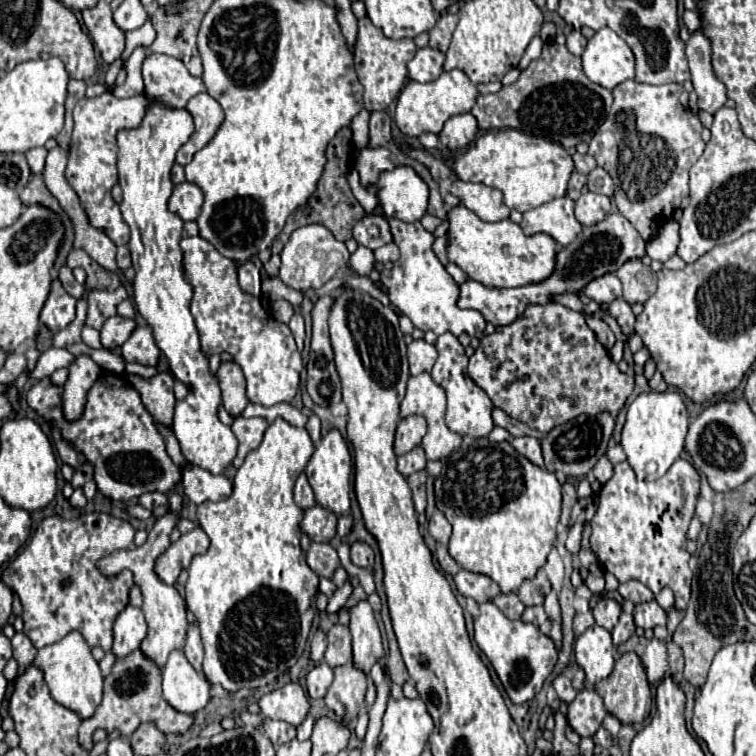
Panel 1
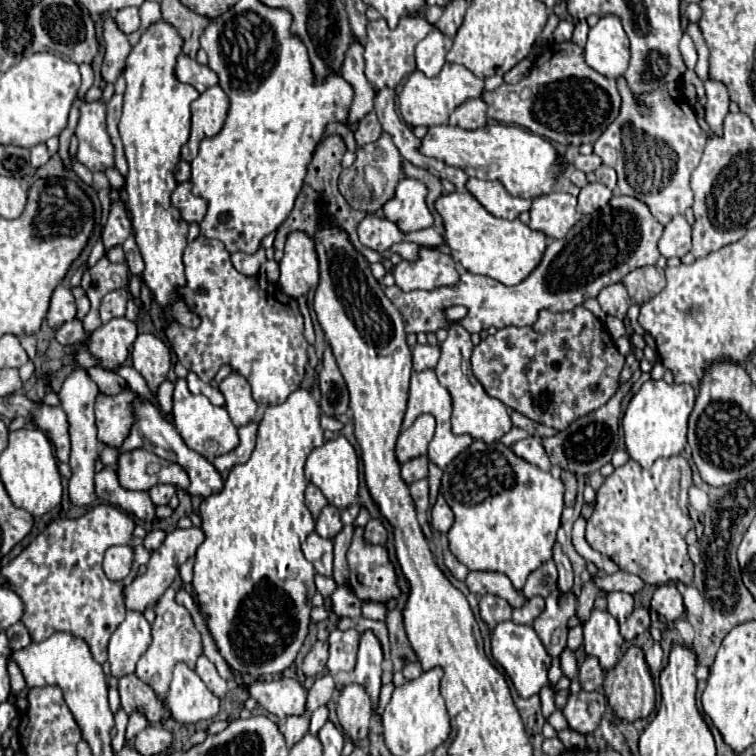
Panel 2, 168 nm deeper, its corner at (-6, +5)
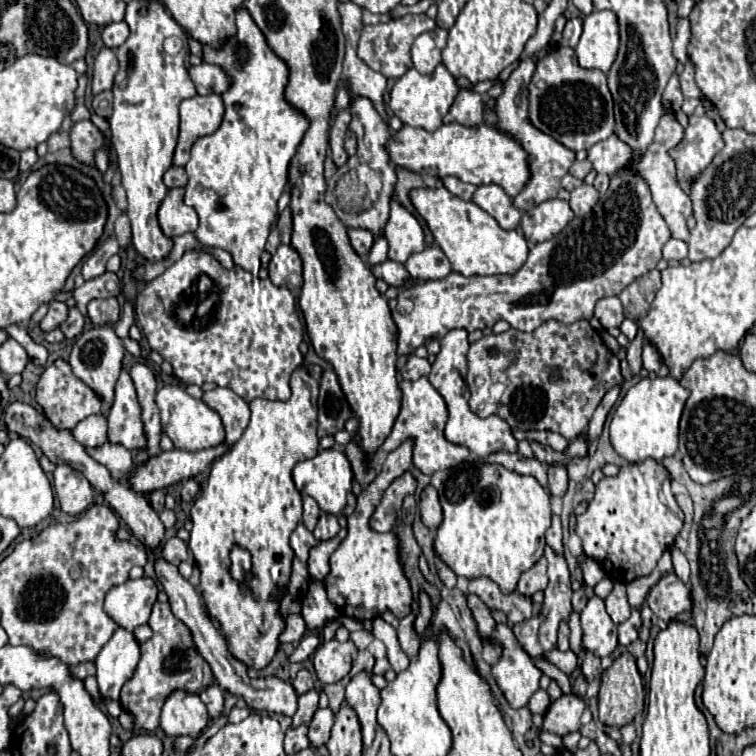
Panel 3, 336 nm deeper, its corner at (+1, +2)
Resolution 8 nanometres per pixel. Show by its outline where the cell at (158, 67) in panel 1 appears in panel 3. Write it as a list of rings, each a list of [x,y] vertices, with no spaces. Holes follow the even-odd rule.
[[[200,64],[200,66],[190,66],[188,74],[192,78],[192,82],[196,84],[198,94],[222,94],[226,92],[230,80],[228,76],[214,64]]]

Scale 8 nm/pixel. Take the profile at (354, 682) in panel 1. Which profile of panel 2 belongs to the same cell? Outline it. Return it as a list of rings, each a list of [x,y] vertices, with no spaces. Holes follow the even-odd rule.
[[[357,683],[345,685],[343,691],[339,693],[337,717],[351,741],[367,739],[371,715],[373,715],[373,707],[367,691]]]

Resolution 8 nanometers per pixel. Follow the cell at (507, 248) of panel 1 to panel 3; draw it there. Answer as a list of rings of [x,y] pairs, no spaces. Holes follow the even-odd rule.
[[[418,188],[410,194],[418,214],[426,220],[436,244],[446,254],[454,272],[462,276],[512,276],[528,258],[528,242],[516,230],[504,230],[474,202],[460,200],[442,188]]]

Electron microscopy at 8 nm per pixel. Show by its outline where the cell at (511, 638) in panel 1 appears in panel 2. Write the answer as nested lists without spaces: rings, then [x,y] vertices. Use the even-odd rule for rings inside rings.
[[[513,621],[499,623],[491,633],[491,651],[493,651],[495,661],[509,675],[519,697],[527,699],[527,697],[539,693],[539,689],[547,683],[547,669],[551,665],[551,657],[545,651],[543,643],[539,641],[539,637],[531,625],[517,625]]]

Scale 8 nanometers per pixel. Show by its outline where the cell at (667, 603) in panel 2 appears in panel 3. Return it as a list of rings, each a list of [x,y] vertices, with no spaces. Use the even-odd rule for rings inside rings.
[[[674,572],[664,574],[658,584],[652,586],[648,598],[646,598],[650,610],[662,620],[668,622],[676,614],[690,608],[690,600],[686,596],[686,586],[678,580]]]

